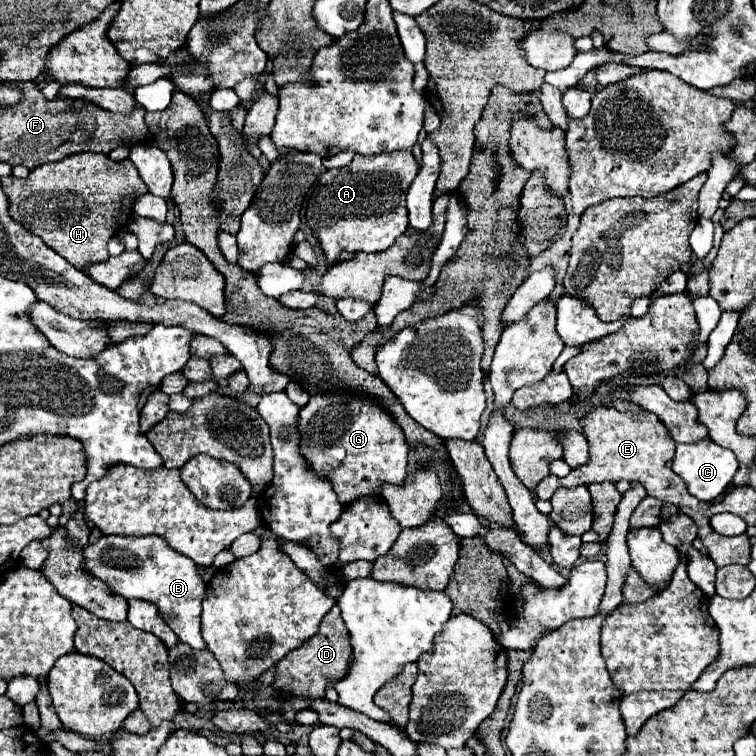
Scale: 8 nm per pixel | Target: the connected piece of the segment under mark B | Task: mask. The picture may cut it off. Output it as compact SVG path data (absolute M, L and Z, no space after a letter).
M100 537L84 549L86 569L102 579L114 593L126 599L150 601L164 615L164 621L176 637L194 649L204 649L206 643L200 633L202 601L206 597L206 583L200 577L200 567L168 547L160 537Z

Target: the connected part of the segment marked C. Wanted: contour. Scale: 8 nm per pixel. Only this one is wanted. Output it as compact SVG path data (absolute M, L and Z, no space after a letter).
M702 439L696 443L678 443L672 469L684 479L686 487L698 501L712 501L714 497L724 495L726 487L732 483L732 477L738 469L738 461L730 449L720 447L710 439Z

